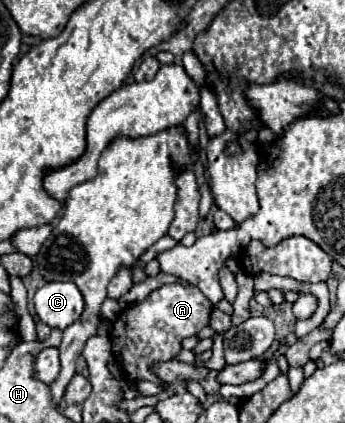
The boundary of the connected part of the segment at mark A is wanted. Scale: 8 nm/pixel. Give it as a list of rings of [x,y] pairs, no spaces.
[[[166,284],[154,290],[146,300],[136,302],[128,310],[124,310],[120,318],[114,322],[110,338],[112,352],[122,364],[126,378],[132,382],[148,380],[158,384],[160,392],[166,390],[168,384],[162,378],[156,378],[152,364],[174,360],[182,350],[182,340],[188,336],[196,336],[206,324],[210,324],[210,312],[212,304],[198,288],[184,288],[178,284]]]

